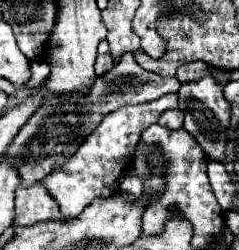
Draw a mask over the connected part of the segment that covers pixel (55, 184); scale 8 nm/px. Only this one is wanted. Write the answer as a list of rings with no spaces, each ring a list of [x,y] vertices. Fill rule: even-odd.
[[[164,94],[162,98],[152,100],[152,102],[144,102],[144,104],[136,104],[136,106],[122,106],[122,108],[110,112],[100,122],[98,130],[94,130],[94,134],[90,134],[90,138],[86,138],[86,142],[82,142],[82,146],[78,148],[74,158],[70,158],[70,162],[66,162],[64,168],[54,170],[52,174],[48,174],[42,180],[42,182],[46,182],[46,188],[50,190],[50,194],[54,194],[64,220],[72,220],[72,218],[80,216],[82,210],[94,202],[94,198],[114,196],[114,184],[118,182],[122,172],[132,166],[134,146],[138,144],[142,130],[146,130],[146,126],[158,122],[160,114],[164,114],[166,110],[176,108],[176,102],[178,102],[176,94]]]

